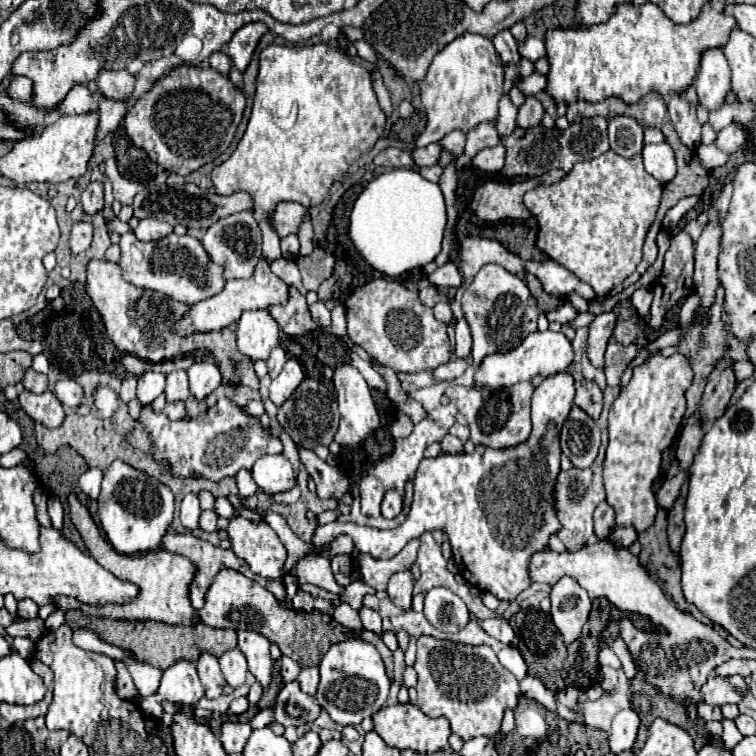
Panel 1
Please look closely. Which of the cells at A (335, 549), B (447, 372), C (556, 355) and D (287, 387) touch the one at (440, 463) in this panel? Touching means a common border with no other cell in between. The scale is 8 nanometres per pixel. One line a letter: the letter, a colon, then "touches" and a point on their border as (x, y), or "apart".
A: touches (338, 535)
B: apart
C: touches (554, 374)
D: apart

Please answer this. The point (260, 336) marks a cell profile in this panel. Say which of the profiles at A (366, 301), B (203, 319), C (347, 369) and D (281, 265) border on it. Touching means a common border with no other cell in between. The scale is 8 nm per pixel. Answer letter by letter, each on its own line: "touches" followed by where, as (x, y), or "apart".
A: apart
B: touches (250, 310)
C: apart
D: apart

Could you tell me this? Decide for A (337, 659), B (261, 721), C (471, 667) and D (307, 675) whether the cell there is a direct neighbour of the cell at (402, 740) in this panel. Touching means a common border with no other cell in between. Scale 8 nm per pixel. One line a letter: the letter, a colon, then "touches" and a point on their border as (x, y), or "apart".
A: touches (377, 710)
B: apart
C: touches (436, 717)
D: apart

